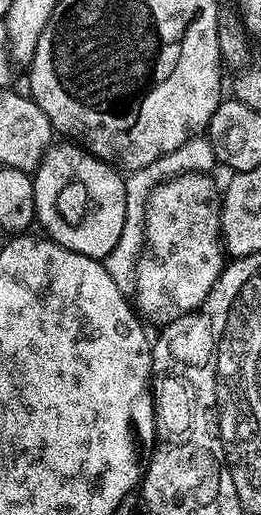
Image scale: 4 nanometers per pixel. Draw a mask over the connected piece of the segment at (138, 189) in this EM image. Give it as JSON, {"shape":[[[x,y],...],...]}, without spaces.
{"shape":[[[197,137],[191,138],[180,147],[176,147],[176,151],[156,159],[156,163],[148,163],[148,167],[133,170],[125,178],[126,214],[124,215],[124,231],[120,231],[120,243],[116,243],[116,247],[112,247],[112,251],[108,251],[108,255],[104,258],[108,275],[112,275],[112,279],[116,279],[116,287],[120,287],[123,291],[131,288],[134,279],[134,268],[138,266],[138,259],[141,257],[144,248],[146,200],[149,197],[150,190],[161,184],[165,179],[172,178],[180,173],[210,171],[213,165],[216,165],[214,148],[211,147],[209,140]]]}

